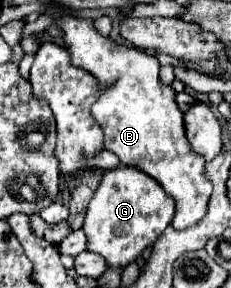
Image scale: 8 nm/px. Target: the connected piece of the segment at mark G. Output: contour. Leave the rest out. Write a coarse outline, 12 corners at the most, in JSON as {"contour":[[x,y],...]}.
{"contour":[[134,167],[106,171],[82,225],[88,251],[126,269],[174,215]]}

